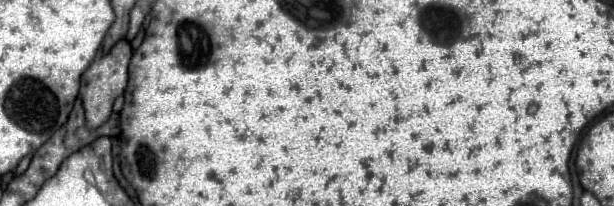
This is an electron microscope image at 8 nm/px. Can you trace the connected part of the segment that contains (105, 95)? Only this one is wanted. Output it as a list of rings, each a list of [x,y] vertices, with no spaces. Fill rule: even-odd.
[[[118,41],[118,43],[112,47],[112,51],[110,51],[108,55],[98,57],[98,59],[86,69],[86,73],[84,73],[84,77],[82,77],[80,97],[82,97],[82,103],[84,103],[86,127],[88,127],[88,129],[98,129],[102,123],[108,121],[116,97],[122,95],[124,89],[126,89],[130,57],[132,57],[130,43],[128,43],[128,41]]]

